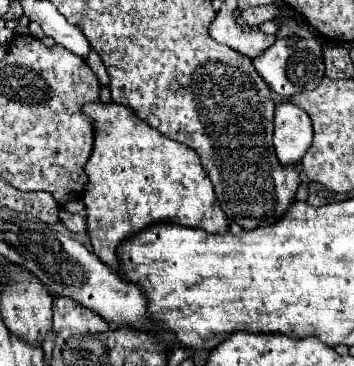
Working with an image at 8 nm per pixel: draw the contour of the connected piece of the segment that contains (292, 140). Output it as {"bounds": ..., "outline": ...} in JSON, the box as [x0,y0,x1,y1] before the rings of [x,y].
{"bounds":[274,101,312,165],"outline":[[[286,101],[274,115],[274,149],[280,163],[298,165],[312,143],[312,121],[298,105]]]}

